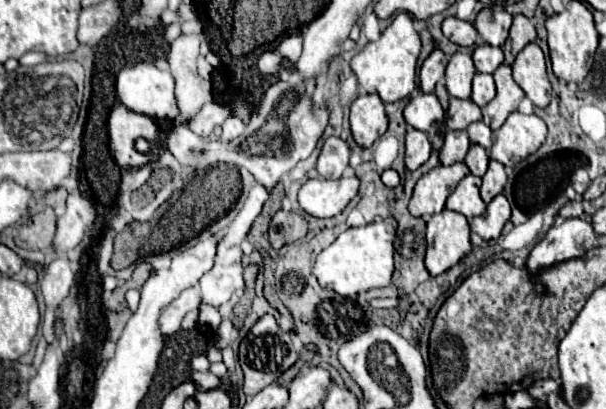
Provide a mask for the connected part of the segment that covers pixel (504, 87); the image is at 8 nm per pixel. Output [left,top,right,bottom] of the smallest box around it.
[483,65,525,131]

